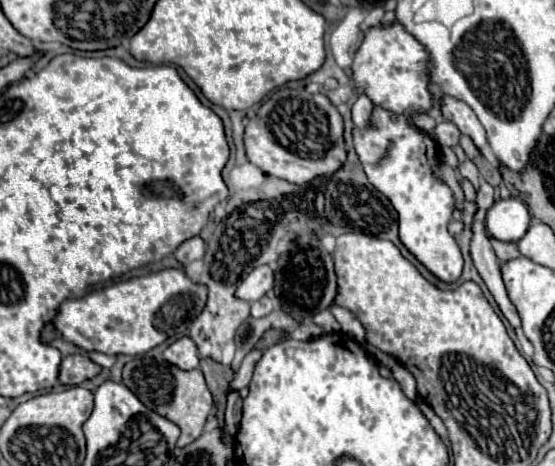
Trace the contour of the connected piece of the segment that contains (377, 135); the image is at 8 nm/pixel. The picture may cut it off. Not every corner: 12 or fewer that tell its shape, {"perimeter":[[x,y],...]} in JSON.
{"perimeter":[[374,105],[352,143],[398,211],[402,245],[456,283],[464,257],[448,231],[440,145]]}

